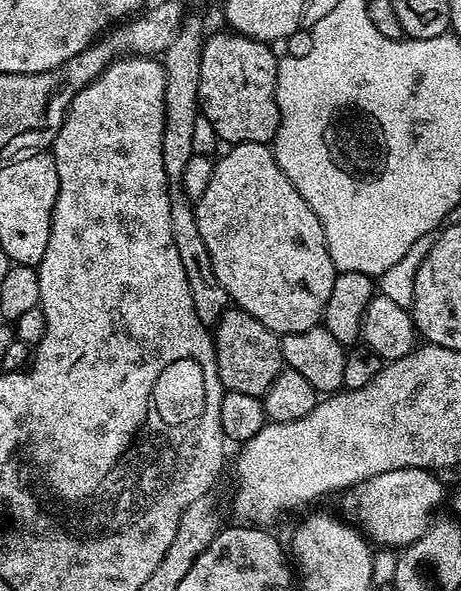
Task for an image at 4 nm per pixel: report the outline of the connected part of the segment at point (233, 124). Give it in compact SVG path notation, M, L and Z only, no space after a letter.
M224 31L204 38L199 63L199 102L200 112L215 127L218 138L230 146L239 143L259 143L269 145L281 125L281 112L277 106L277 63L278 54L273 54L268 44L239 33Z

